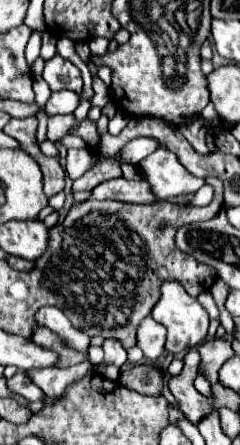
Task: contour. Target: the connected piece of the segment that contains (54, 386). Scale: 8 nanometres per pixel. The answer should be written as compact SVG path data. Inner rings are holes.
M89 360L69 368L47 367L43 369L35 369L29 371L27 375L45 391L47 397L59 397L65 393L65 389L69 385L73 385L73 381L79 381L81 375L85 377L91 366Z

